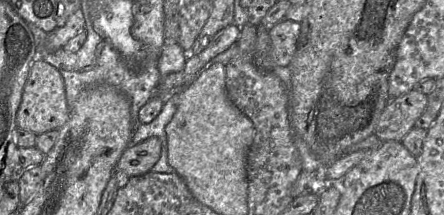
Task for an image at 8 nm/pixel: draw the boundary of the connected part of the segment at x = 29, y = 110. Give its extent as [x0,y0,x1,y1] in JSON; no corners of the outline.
[17,57,69,135]

